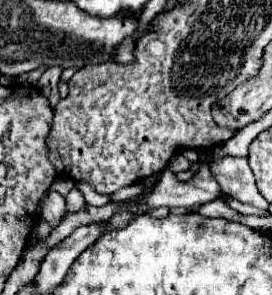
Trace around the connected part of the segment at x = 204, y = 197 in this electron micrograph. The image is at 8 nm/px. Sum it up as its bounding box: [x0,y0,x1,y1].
[137,162,223,212]

